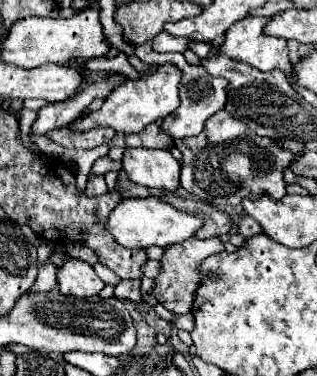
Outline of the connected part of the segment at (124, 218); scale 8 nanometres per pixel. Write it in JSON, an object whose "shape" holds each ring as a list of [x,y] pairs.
{"shape":[[[159,197],[145,199],[123,199],[109,215],[107,231],[115,237],[115,241],[127,249],[147,249],[153,245],[167,247],[175,243],[183,243],[193,237],[195,231],[203,227],[203,219],[199,215],[189,215],[185,211],[175,209],[173,205],[161,201]]]}

